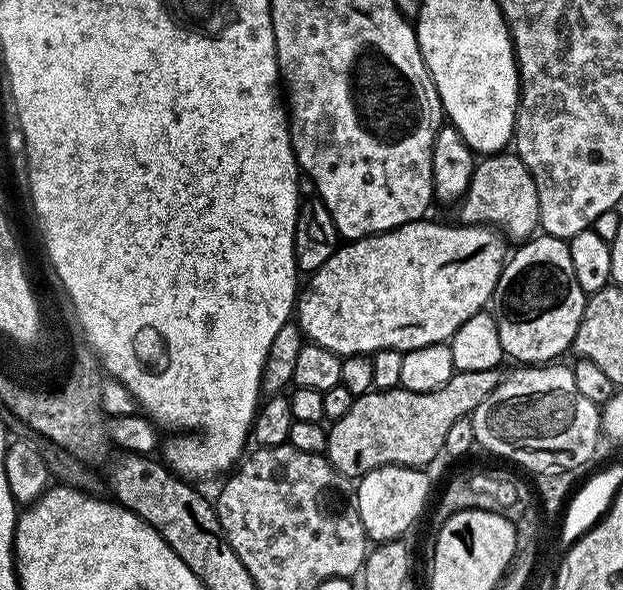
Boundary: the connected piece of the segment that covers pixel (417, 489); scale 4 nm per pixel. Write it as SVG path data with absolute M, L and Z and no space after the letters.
M383 465L358 478L355 498L361 523L372 542L398 541L415 525L427 505L431 481L424 470L410 465Z

